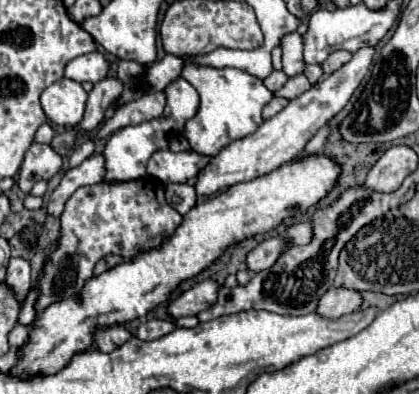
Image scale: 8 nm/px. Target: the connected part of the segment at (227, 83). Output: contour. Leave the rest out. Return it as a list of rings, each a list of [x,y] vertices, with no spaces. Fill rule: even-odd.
[[[186,63],[182,77],[198,91],[200,107],[192,119],[184,123],[184,137],[200,155],[216,155],[228,143],[252,135],[262,123],[262,109],[274,97],[262,79],[240,69],[216,69],[196,63]]]

